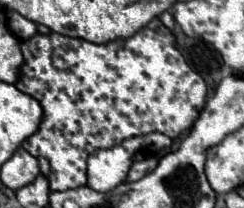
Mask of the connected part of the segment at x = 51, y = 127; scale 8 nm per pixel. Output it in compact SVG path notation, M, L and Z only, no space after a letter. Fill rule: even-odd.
M152 19L144 29L124 41L110 41L104 45L90 43L78 37L66 37L60 33L40 35L20 41L24 63L16 87L36 97L44 109L44 119L38 133L24 141L24 149L34 157L46 157L50 161L48 185L50 191L68 191L86 183L86 159L96 149L120 145L128 137L146 135L152 131L164 133L170 139L180 137L190 129L194 117L206 103L208 87L204 79L188 67L182 53L174 47L174 35L160 19Z

